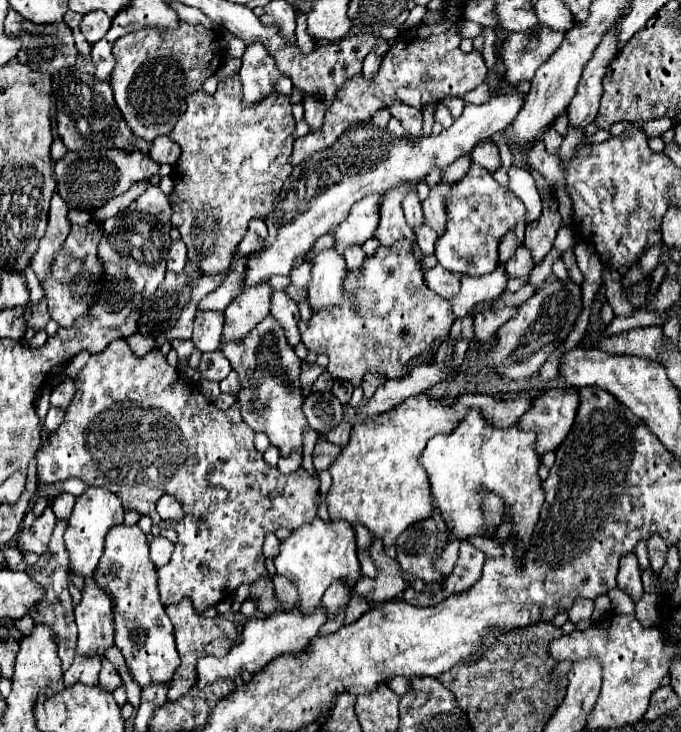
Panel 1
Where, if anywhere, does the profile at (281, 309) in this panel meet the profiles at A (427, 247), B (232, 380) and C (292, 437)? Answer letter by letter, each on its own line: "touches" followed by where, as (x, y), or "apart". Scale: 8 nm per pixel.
A: apart
B: apart
C: touches (282, 329)

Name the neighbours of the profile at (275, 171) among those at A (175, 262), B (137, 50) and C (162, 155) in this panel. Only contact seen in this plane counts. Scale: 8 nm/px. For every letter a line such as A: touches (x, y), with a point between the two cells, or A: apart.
A: touches (186, 249)
B: touches (184, 110)
C: touches (178, 145)

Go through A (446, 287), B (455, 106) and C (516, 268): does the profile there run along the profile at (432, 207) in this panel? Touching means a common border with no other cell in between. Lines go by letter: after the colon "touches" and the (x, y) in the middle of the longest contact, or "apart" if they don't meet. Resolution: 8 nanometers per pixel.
A: apart
B: apart
C: apart

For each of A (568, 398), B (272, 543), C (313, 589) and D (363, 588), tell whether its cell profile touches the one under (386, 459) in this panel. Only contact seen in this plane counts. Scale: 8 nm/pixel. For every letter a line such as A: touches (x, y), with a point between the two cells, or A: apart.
A: touches (526, 410)
B: apart
C: touches (341, 521)
D: touches (380, 539)

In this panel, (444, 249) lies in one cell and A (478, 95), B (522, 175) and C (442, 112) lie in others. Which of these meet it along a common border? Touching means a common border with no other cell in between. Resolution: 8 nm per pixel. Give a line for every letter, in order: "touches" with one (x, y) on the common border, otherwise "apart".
A: apart
B: touches (521, 200)
C: apart

